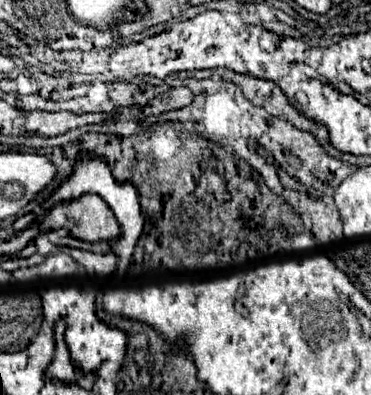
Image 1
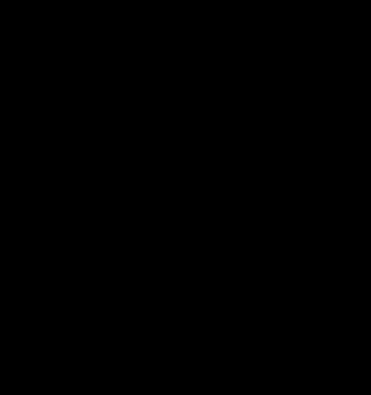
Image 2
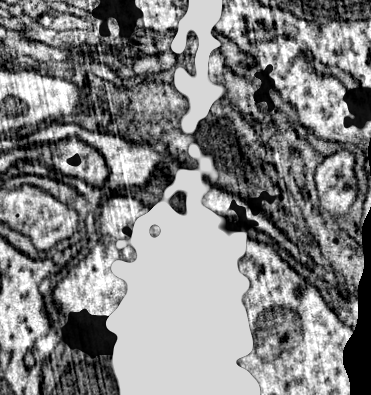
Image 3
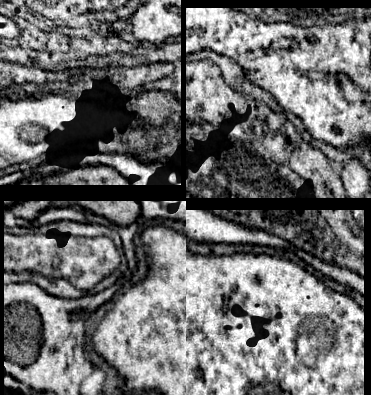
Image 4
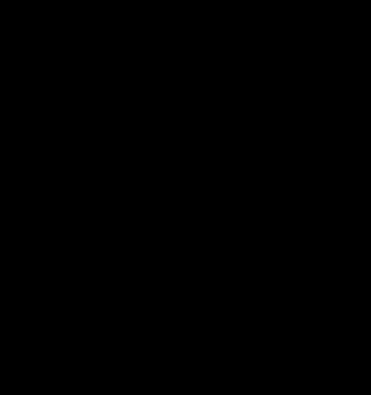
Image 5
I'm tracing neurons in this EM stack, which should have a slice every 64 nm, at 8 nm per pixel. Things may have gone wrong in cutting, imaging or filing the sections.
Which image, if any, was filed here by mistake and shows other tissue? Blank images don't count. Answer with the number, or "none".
none

